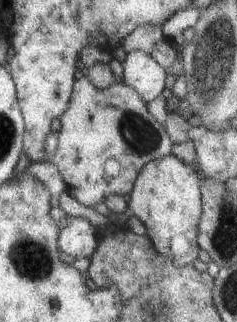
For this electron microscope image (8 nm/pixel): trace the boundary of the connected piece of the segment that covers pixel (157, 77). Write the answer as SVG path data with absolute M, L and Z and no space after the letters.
M144 51L127 53L123 61L123 80L133 86L146 103L156 100L166 88L166 72Z

